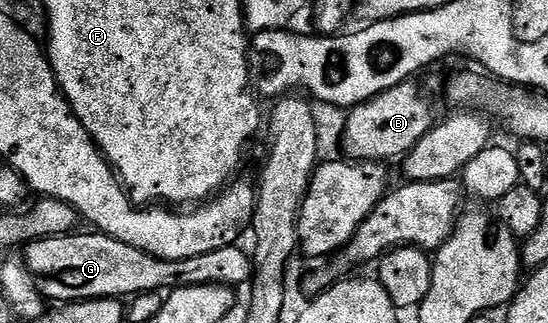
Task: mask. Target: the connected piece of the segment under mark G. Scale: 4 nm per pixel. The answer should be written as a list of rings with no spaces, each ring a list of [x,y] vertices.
[[[101,233],[90,235],[52,235],[49,239],[35,239],[27,242],[24,262],[27,269],[41,280],[40,290],[47,300],[62,299],[63,304],[75,301],[89,301],[92,299],[117,299],[119,297],[133,297],[143,291],[161,292],[162,287],[173,289],[176,287],[191,287],[192,285],[208,285],[218,283],[221,287],[241,288],[241,283],[249,284],[252,279],[252,259],[249,254],[241,251],[241,246],[216,249],[216,253],[204,253],[204,257],[188,257],[184,261],[168,261],[167,259],[153,259],[148,253],[140,249],[132,249],[132,245],[124,245],[124,241],[116,241],[112,237]]]

